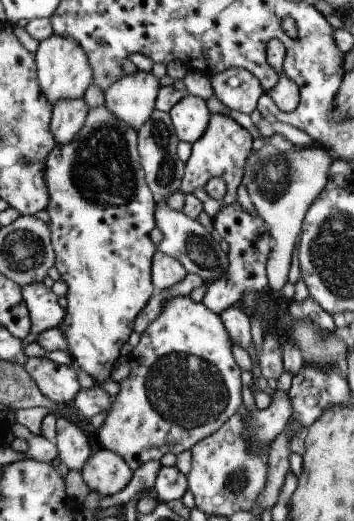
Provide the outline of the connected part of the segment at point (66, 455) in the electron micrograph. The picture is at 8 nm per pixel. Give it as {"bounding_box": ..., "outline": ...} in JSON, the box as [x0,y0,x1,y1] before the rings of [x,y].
{"bounding_box":[55,417,94,472],"outline":[[[57,417],[57,436],[55,438],[59,450],[60,461],[69,469],[82,472],[87,460],[94,452],[94,444],[86,431],[70,418]]]}

